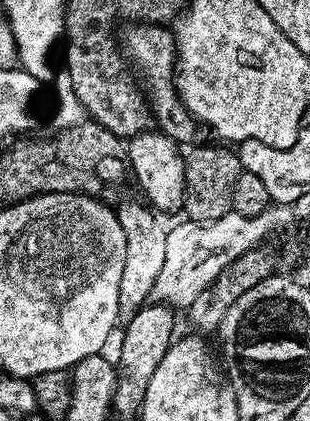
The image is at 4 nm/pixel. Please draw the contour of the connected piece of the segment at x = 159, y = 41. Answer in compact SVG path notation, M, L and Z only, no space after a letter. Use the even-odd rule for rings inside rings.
M129 21L119 31L119 50L128 66L139 76L142 84L149 83L147 95L151 100L151 110L156 126L161 134L177 140L178 144L193 145L198 142L202 128L198 120L189 114L175 90L175 35L168 26L156 23ZM153 98L153 99L152 99ZM198 127L198 128L197 128ZM197 139L197 140L196 140Z

